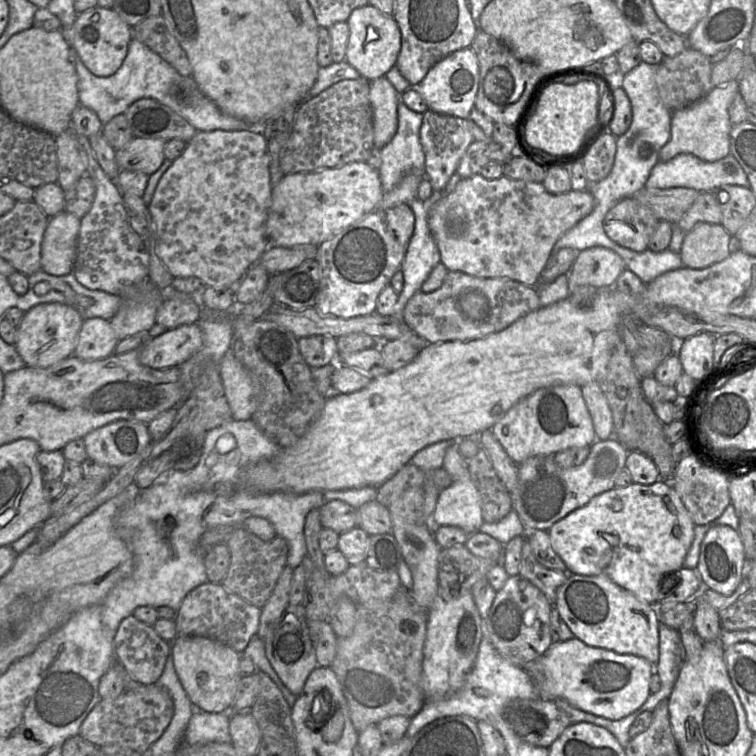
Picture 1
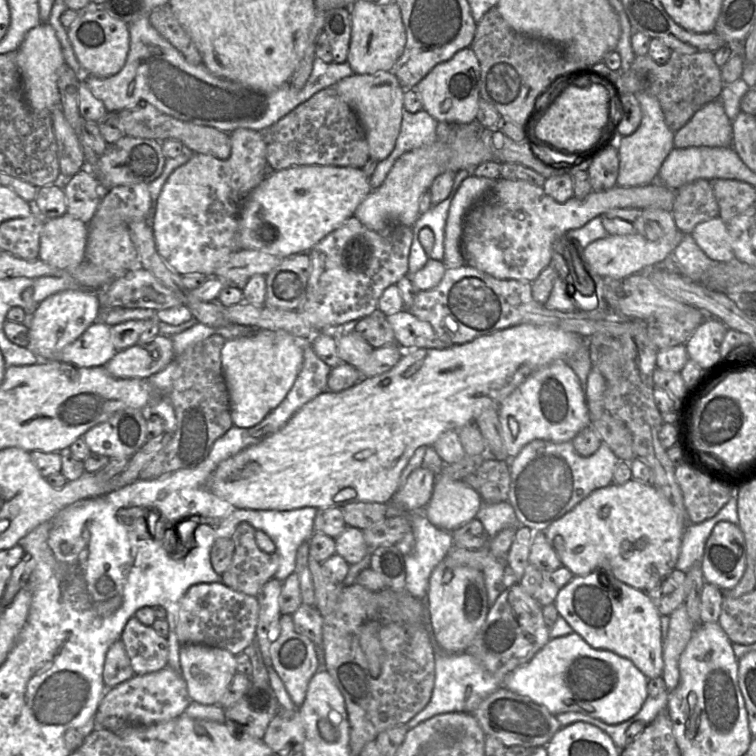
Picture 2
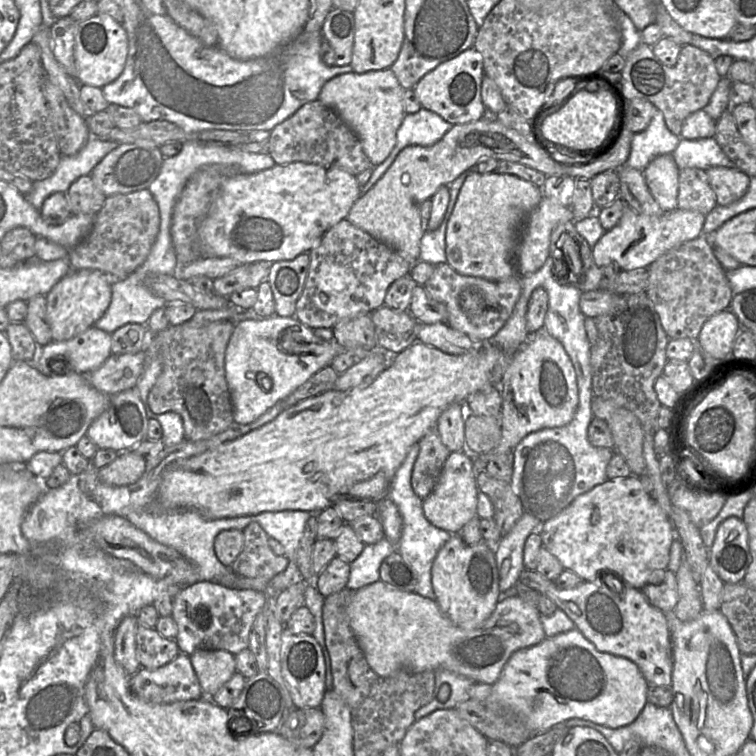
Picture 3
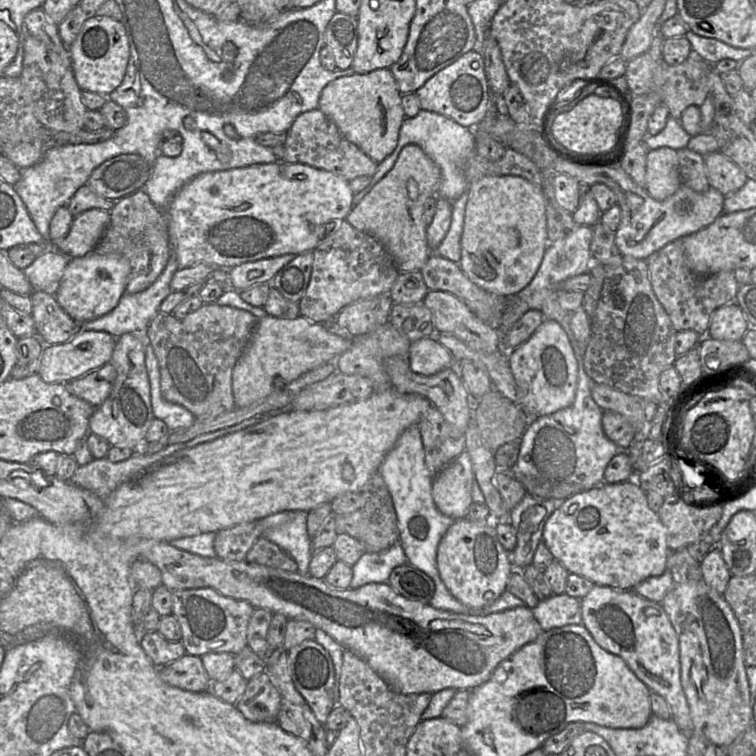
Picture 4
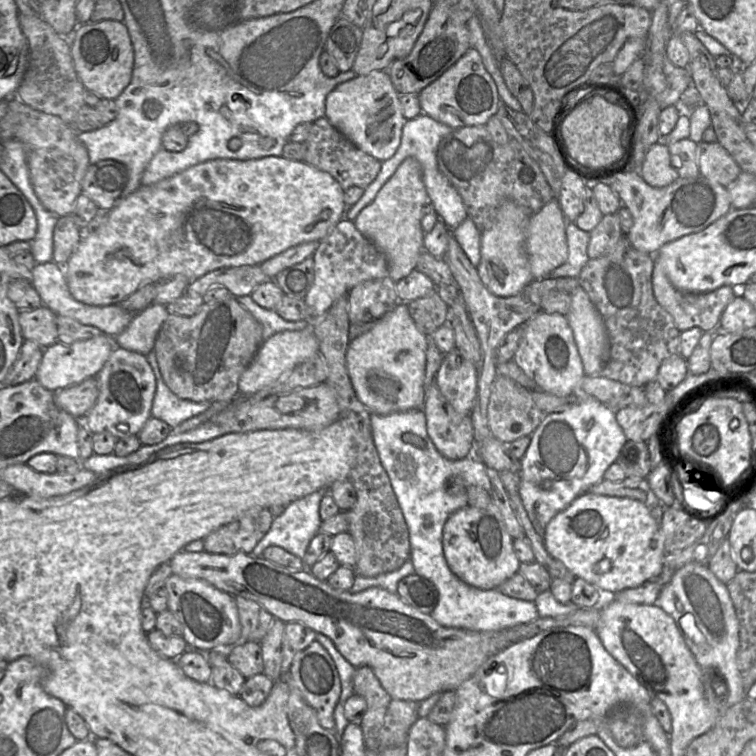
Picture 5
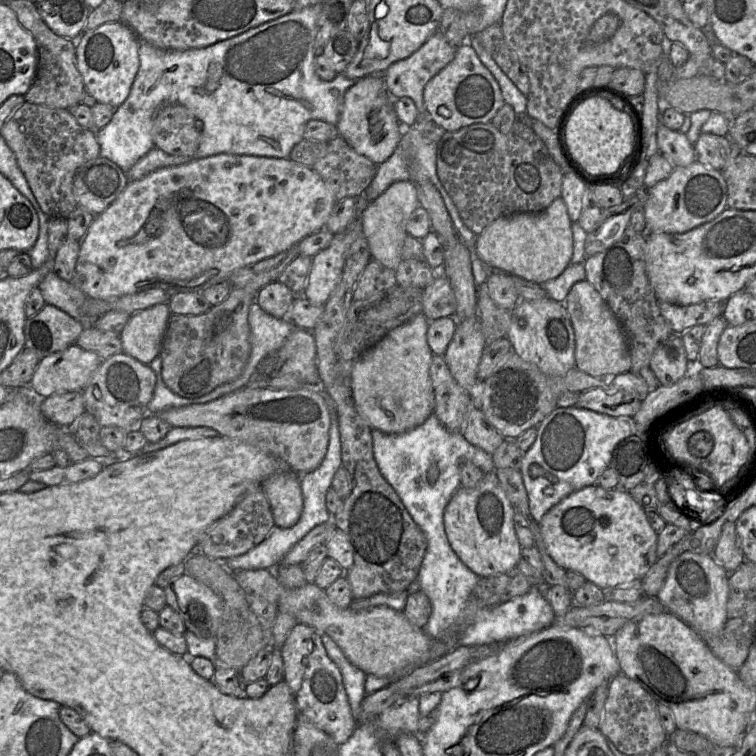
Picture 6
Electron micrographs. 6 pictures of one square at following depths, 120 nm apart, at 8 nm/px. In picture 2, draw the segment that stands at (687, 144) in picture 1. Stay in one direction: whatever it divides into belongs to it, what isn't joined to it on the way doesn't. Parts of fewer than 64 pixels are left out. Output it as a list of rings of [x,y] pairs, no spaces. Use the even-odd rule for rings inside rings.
[[[720,98],[699,109],[674,134],[674,148],[732,146],[732,121]]]

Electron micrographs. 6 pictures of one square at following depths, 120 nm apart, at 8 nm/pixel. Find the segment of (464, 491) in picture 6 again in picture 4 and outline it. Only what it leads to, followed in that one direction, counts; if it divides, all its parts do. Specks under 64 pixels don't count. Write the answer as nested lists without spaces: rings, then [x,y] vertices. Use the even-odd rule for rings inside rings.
[[[468,518],[455,520],[437,549],[437,568],[450,593],[472,611],[479,611],[496,601],[504,591],[513,567],[510,553],[500,544],[495,521],[476,523]]]

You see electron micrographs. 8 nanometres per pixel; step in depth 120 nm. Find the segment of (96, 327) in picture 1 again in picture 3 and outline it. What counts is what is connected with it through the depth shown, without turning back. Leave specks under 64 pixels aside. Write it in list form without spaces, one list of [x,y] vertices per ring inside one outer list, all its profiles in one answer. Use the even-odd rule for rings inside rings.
[[[92,326],[69,340],[52,341],[42,346],[33,364],[45,375],[66,375],[69,372],[88,375],[99,368],[112,354],[111,346],[112,335]]]

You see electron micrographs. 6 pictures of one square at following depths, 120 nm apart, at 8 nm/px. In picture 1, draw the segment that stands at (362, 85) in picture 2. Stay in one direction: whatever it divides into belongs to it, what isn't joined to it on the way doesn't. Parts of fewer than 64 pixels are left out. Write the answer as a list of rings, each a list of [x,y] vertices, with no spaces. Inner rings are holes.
[[[385,76],[370,81],[369,88],[373,112],[374,147],[382,149],[393,139],[397,131],[397,110],[401,94]]]

